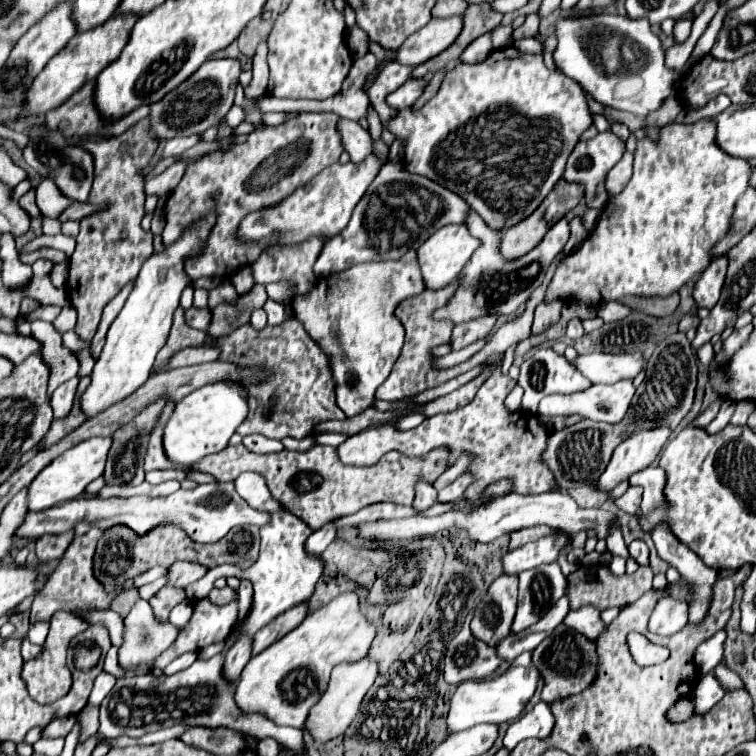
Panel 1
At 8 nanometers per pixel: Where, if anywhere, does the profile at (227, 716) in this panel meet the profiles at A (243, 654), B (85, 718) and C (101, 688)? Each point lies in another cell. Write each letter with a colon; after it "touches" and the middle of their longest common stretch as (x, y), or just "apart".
A: touches (222, 672)
B: touches (98, 719)
C: touches (109, 692)

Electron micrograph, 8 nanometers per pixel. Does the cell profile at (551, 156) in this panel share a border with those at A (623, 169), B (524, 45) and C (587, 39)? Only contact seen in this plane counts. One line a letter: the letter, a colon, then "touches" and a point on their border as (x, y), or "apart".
A: apart
B: touches (525, 52)
C: touches (573, 80)

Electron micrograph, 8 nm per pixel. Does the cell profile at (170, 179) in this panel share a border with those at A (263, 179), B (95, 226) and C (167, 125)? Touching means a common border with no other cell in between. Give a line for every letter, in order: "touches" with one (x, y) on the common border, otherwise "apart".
A: touches (180, 180)
B: touches (144, 188)
C: apart

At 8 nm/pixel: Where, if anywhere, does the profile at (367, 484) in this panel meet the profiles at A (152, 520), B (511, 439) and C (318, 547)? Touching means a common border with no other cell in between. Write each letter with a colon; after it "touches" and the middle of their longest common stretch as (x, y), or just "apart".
A: touches (225, 481)
B: touches (394, 450)
C: touches (322, 525)

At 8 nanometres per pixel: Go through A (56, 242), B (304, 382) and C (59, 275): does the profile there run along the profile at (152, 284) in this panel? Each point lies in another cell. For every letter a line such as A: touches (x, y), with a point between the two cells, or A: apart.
A: apart
B: touches (165, 341)
C: apart

